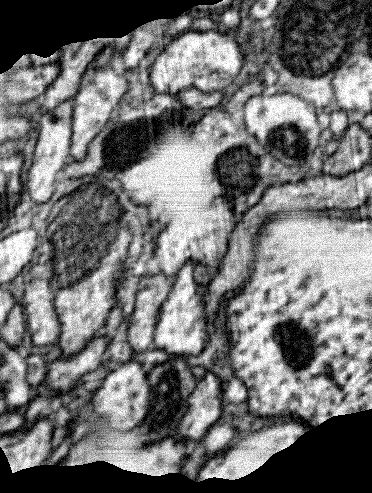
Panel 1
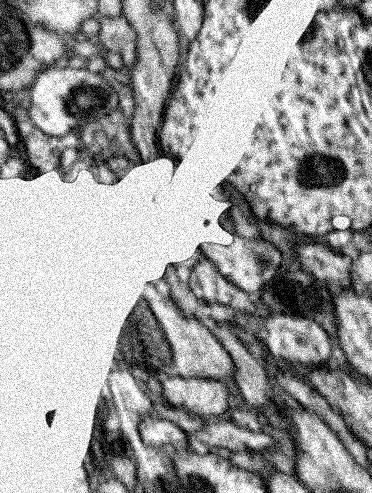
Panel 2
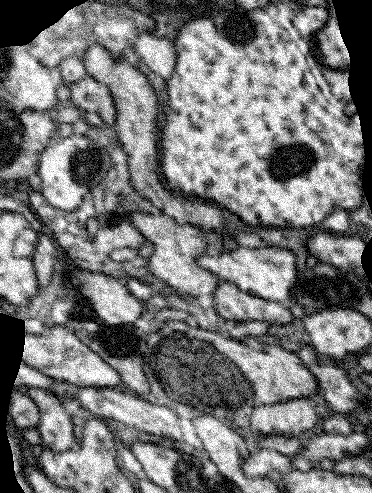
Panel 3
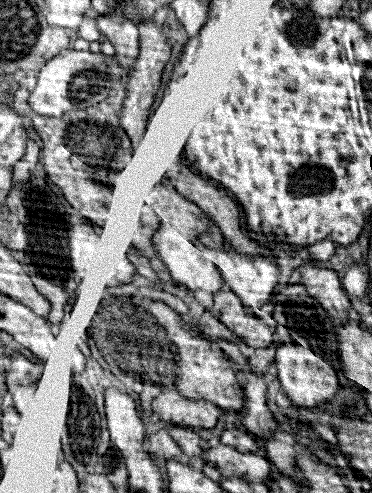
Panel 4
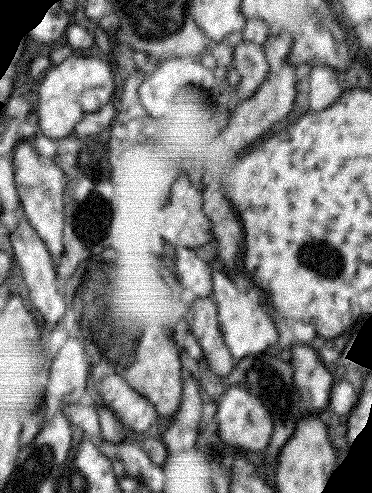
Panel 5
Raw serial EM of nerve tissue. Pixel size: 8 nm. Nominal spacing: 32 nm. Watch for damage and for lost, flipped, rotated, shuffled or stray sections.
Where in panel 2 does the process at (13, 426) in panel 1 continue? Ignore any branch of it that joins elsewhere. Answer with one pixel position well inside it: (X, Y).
(281, 455)

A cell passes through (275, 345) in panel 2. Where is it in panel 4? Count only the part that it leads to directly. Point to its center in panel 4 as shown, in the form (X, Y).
(307, 376)

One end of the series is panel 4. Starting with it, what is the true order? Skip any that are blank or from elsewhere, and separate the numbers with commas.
4, 1, 5, 3, 2

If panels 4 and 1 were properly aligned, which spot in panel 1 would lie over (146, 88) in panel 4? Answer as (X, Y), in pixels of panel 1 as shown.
(310, 198)

